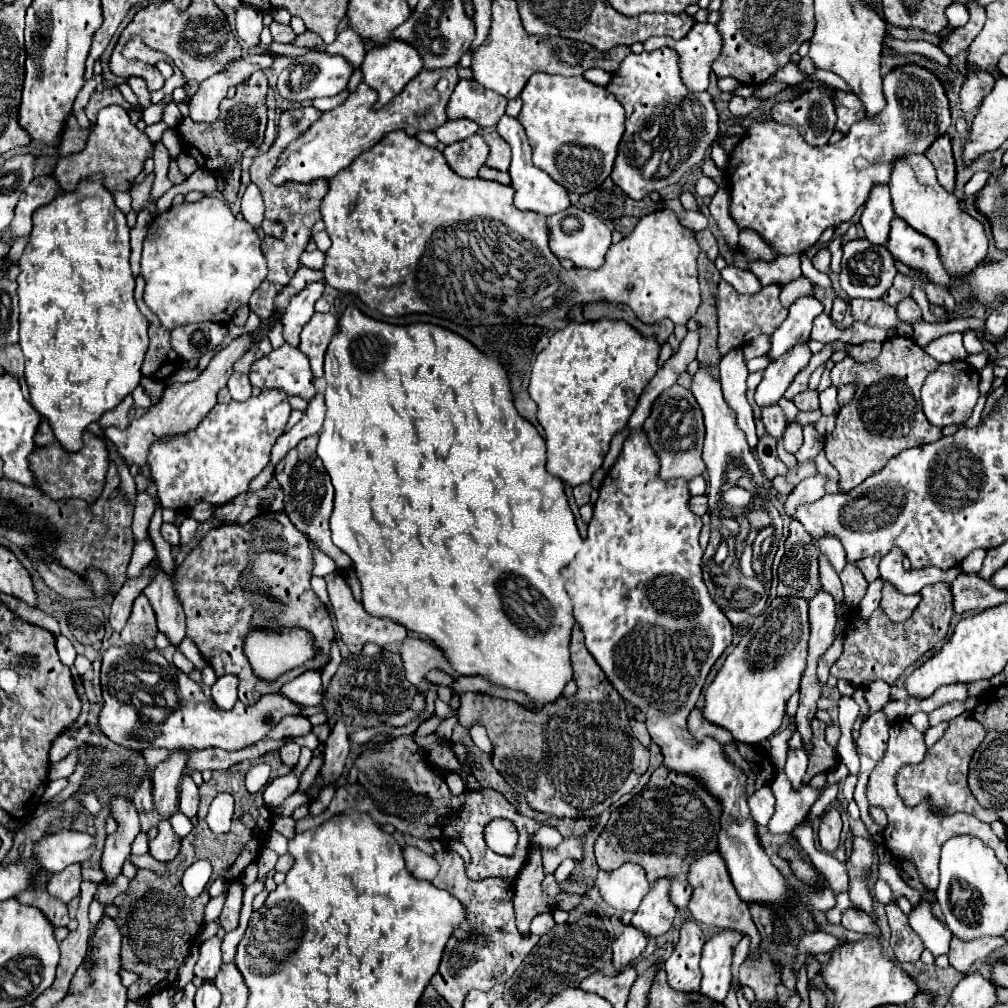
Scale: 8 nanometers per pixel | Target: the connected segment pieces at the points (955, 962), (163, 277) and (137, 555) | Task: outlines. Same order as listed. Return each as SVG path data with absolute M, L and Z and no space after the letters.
M954 936L950 944L950 964L960 972L968 972L968 968L974 962L986 960L994 950L998 950L1004 944L1006 938L978 938L970 942L960 942Z
M214 196L176 204L156 216L144 238L140 270L146 282L144 302L168 330L194 322L228 324L268 276L260 236Z
M142 540L142 542L136 542L134 546L134 554L132 554L132 562L130 562L130 568L128 568L128 580L138 576L142 572L142 568L154 558L154 548L148 540Z

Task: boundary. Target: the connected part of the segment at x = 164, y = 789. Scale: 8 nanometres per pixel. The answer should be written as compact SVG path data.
M172 754L164 762L160 762L152 772L154 806L166 818L180 812L178 784L180 784L184 768L186 768L186 756L184 754Z

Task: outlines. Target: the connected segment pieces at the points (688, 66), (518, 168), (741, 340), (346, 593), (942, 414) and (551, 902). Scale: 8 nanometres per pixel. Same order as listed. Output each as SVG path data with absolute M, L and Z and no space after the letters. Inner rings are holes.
M694 24L694 28L682 40L674 40L674 38L668 38L668 36L654 36L654 38L644 42L644 50L646 52L662 48L662 46L674 48L680 54L680 60L682 60L682 80L686 80L686 86L690 86L694 92L708 88L710 74L712 74L712 64L714 64L714 60L722 52L722 34L720 34L716 24Z
M504 114L500 118L500 122L496 124L496 130L498 134L508 140L508 144L512 146L512 164L510 164L510 178L512 178L512 188L516 190L516 196L514 196L514 204L520 208L520 210L534 210L542 216L550 216L550 214L556 214L556 212L562 212L570 206L570 200L568 200L568 192L554 184L554 180L550 176L546 176L544 170L540 168L534 168L532 164L532 150L530 150L530 144L526 140L526 132L524 132L524 126L520 124L518 118L514 116L508 116Z
M720 280L718 284L718 296L716 296L716 310L718 310L718 350L720 354L728 354L732 348L740 348L748 342L752 342L760 334L772 334L784 320L786 320L786 308L780 304L780 284L770 284L762 288L762 292L756 292L752 296L738 294L730 284Z
M336 570L332 574L328 574L326 578L326 584L328 584L328 594L330 594L330 602L332 602L332 610L334 610L334 616L336 616L336 626L338 626L338 632L342 636L342 642L348 646L348 650L352 654L360 654L362 652L362 646L372 642L372 644L378 644L378 646L386 646L386 644L394 644L394 642L402 642L406 636L408 636L408 630L402 628L402 624L390 620L390 618L378 618L378 616L372 616L368 614L362 604L358 604L352 596L352 590L350 586L346 584L344 576Z
M962 360L940 364L936 370L932 370L922 386L922 408L924 408L924 414L930 420L930 424L948 426L948 424L966 422L980 396L978 382L980 382L978 370Z
M532 844L530 860L526 868L514 880L514 912L516 912L516 926L522 934L530 932L530 922L536 914L546 912L550 908L560 908L569 912L580 902L578 894L563 892L556 897L546 896L540 888L542 884L542 850Z

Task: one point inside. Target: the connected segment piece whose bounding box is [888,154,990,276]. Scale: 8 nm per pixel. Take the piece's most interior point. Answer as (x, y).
(917, 196)

